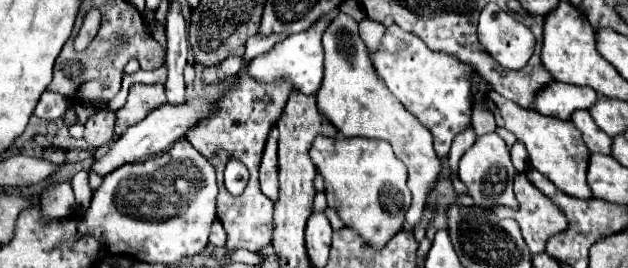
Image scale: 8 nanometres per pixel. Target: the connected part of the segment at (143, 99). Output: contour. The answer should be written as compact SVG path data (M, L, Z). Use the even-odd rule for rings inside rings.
M132 84L126 104L116 112L116 136L164 104L164 84Z

